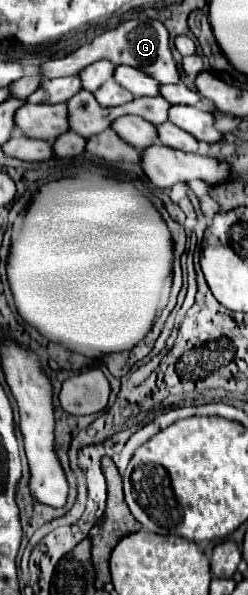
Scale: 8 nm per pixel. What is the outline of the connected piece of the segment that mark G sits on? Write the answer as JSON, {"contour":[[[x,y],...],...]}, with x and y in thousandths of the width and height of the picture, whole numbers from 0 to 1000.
{"contour":[[[565,27],[548,34],[516,34],[500,40],[484,40],[476,47],[419,54],[411,61],[379,64],[363,74],[298,84],[290,91],[242,97],[242,101],[202,101],[185,108],[161,111],[153,124],[177,131],[210,131],[210,128],[282,128],[290,121],[323,124],[355,108],[395,104],[395,101],[444,101],[468,111],[476,108],[508,108],[508,111],[540,111],[556,118],[573,118],[581,124],[613,128],[621,134],[653,138],[653,141],[710,141],[726,134],[726,121],[710,114],[710,104],[694,97],[694,84],[685,84],[685,71],[677,71],[677,54],[661,47],[653,37],[637,34],[597,34],[589,27]]]}

